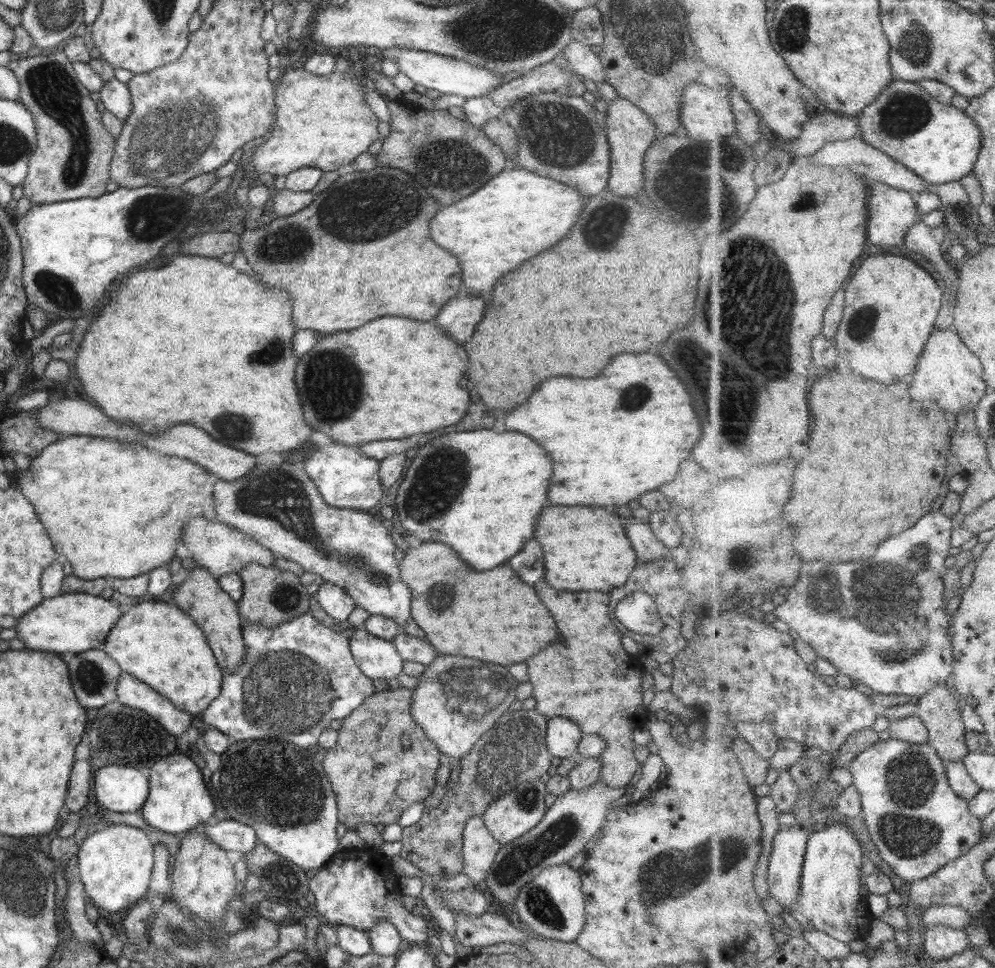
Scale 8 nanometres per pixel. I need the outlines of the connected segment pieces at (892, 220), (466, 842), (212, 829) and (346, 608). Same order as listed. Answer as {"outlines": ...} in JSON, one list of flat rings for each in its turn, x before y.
{"outlines":[[[884,182,870,183,870,198,868,200,869,209,869,242,875,245,883,246,905,246,905,236,909,236,909,231,913,224,923,220,923,214,920,213,919,204,916,196,903,189,895,188]],[[479,815,470,816,462,830,461,858,464,869,461,873,466,874,473,883,484,880,500,846,490,835,482,818]],[[221,820,215,825,205,827,204,835,207,835,213,844,217,844,223,851,235,851,242,853,249,853,255,845,259,844,259,840,256,838,255,831,247,825,242,825,236,820]],[[329,581,318,586,312,600,337,622,346,620,355,607,352,598,343,589]]]}

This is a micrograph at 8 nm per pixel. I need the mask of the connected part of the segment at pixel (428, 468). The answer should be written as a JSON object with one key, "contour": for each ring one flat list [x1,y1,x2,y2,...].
{"contour":[[477,430,477,432,455,432,455,434,447,434,447,436,439,436,435,440,431,440,427,446,423,446,417,456,413,456,413,464,409,464,409,480,401,483,397,496,397,520,401,520,401,528,405,528,405,532,409,532,409,536,417,536,423,542,443,542,447,546,451,546,463,562,467,562,467,566,471,566,473,570,491,570,503,562,507,562,511,556,515,556,521,546,533,538,533,522,537,512,541,510,541,504,545,502,545,494,549,488,549,476,551,476,551,464,549,464,549,456,539,450,539,446,517,432,501,432,495,434,491,430]]}

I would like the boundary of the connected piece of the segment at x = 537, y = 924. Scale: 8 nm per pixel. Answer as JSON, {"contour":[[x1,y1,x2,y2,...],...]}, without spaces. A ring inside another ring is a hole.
{"contour":[[567,864,540,870,528,883,518,888,514,901,515,912,521,922,545,939,561,942,575,941,584,925,584,900,581,881,577,870]]}

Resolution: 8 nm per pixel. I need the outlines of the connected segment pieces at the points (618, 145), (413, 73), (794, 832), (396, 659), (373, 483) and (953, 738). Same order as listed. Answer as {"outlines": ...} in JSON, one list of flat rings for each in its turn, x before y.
{"outlines":[[[621,97,608,101,604,127,609,151,609,176,605,191,611,195,633,197,643,188,642,158,658,135,652,120,643,110]],[[390,48,382,50,383,59,392,58,397,64,398,72,402,72,413,84,424,86,431,95,457,94,465,99,478,97,488,93,501,83,501,74,477,68,463,60,449,56,441,56,427,51,416,51,408,48]],[[802,825,781,827,774,840,768,881,770,894,781,904,793,906,800,898,801,875,804,874,805,856,812,831]],[[361,625,348,637,348,643,352,659,363,676,388,681,402,674,403,661,392,641,371,636]],[[325,446,317,452,307,454,307,458,298,464,305,474,313,481,323,502,337,509,350,509,367,512,375,507,377,502,383,502,383,488,378,477,378,460,363,456,355,448,347,446]],[[938,684,931,691,919,698,918,709,915,712,918,718,926,725,929,732,930,745,936,749,943,762,961,762,969,754,965,744,966,724,962,719,962,700,956,695,949,684]]]}

